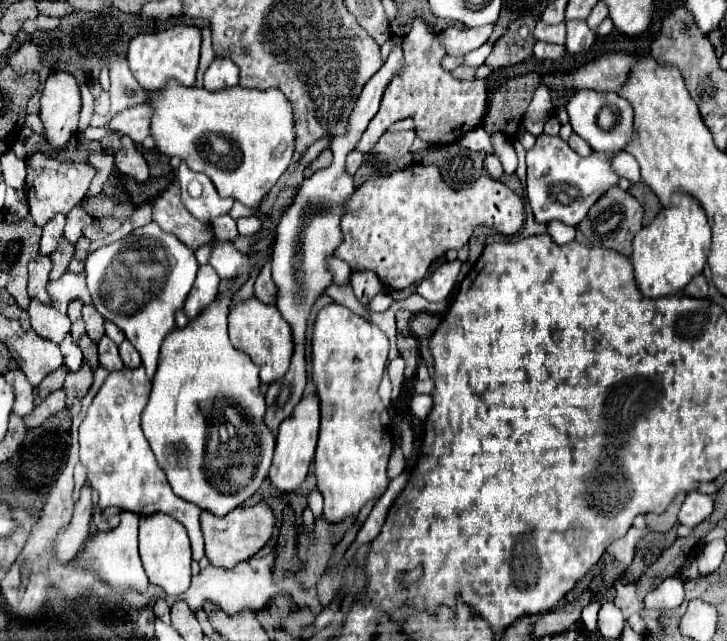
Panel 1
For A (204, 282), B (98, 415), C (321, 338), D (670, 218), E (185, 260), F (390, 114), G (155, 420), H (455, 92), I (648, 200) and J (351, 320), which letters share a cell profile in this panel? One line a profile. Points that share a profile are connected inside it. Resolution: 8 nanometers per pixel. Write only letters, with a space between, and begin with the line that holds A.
A
B
C J
D
E
F H
G
I

